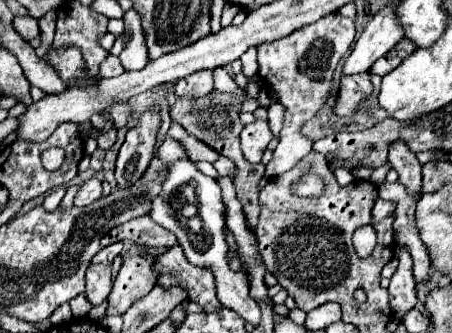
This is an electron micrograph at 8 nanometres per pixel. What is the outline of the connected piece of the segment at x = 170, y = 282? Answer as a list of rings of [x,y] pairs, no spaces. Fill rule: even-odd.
[[[180,245],[158,255],[156,271],[158,271],[158,285],[162,285],[162,287],[174,287],[174,285],[184,287],[188,291],[188,297],[192,301],[200,303],[208,313],[222,309],[220,301],[216,299],[212,273],[208,269],[194,267],[192,263],[188,263]]]

